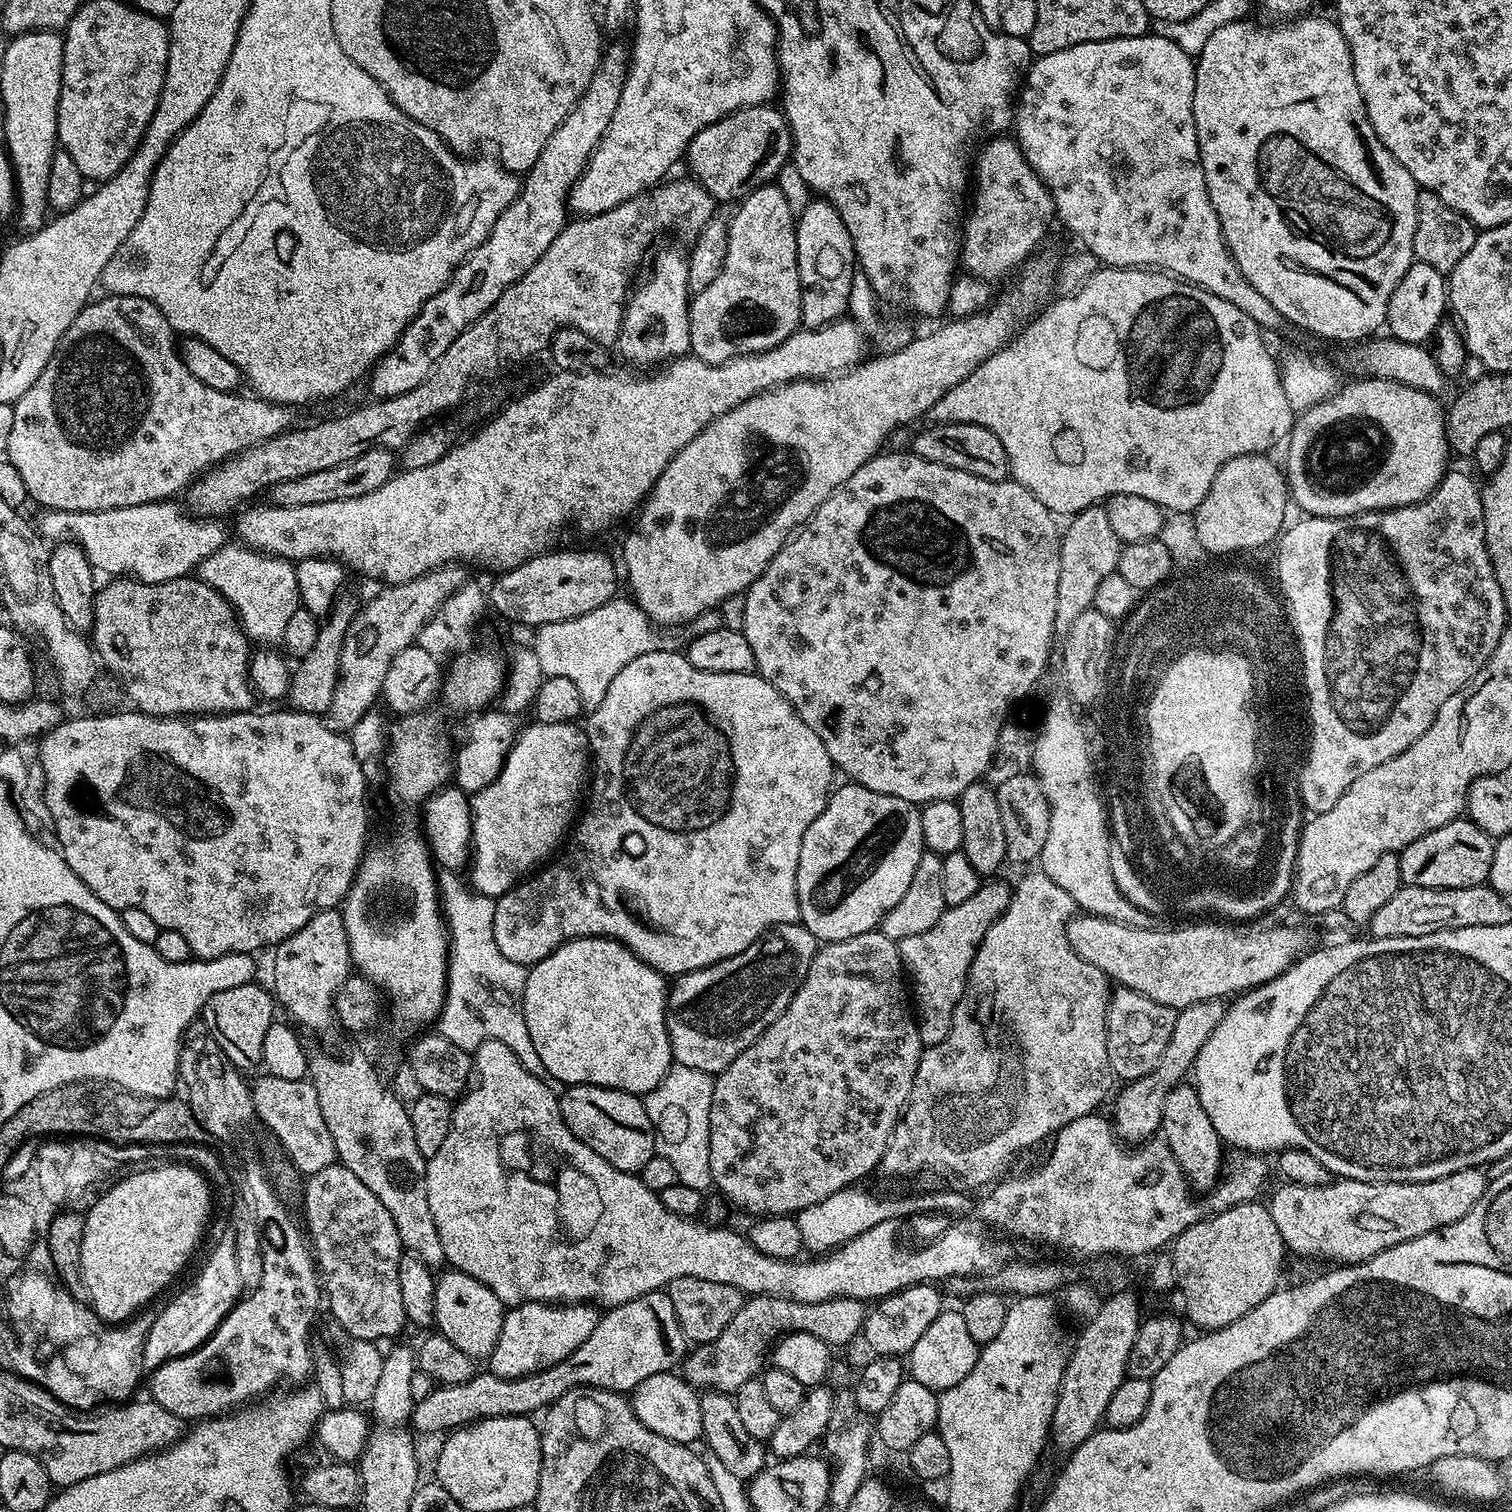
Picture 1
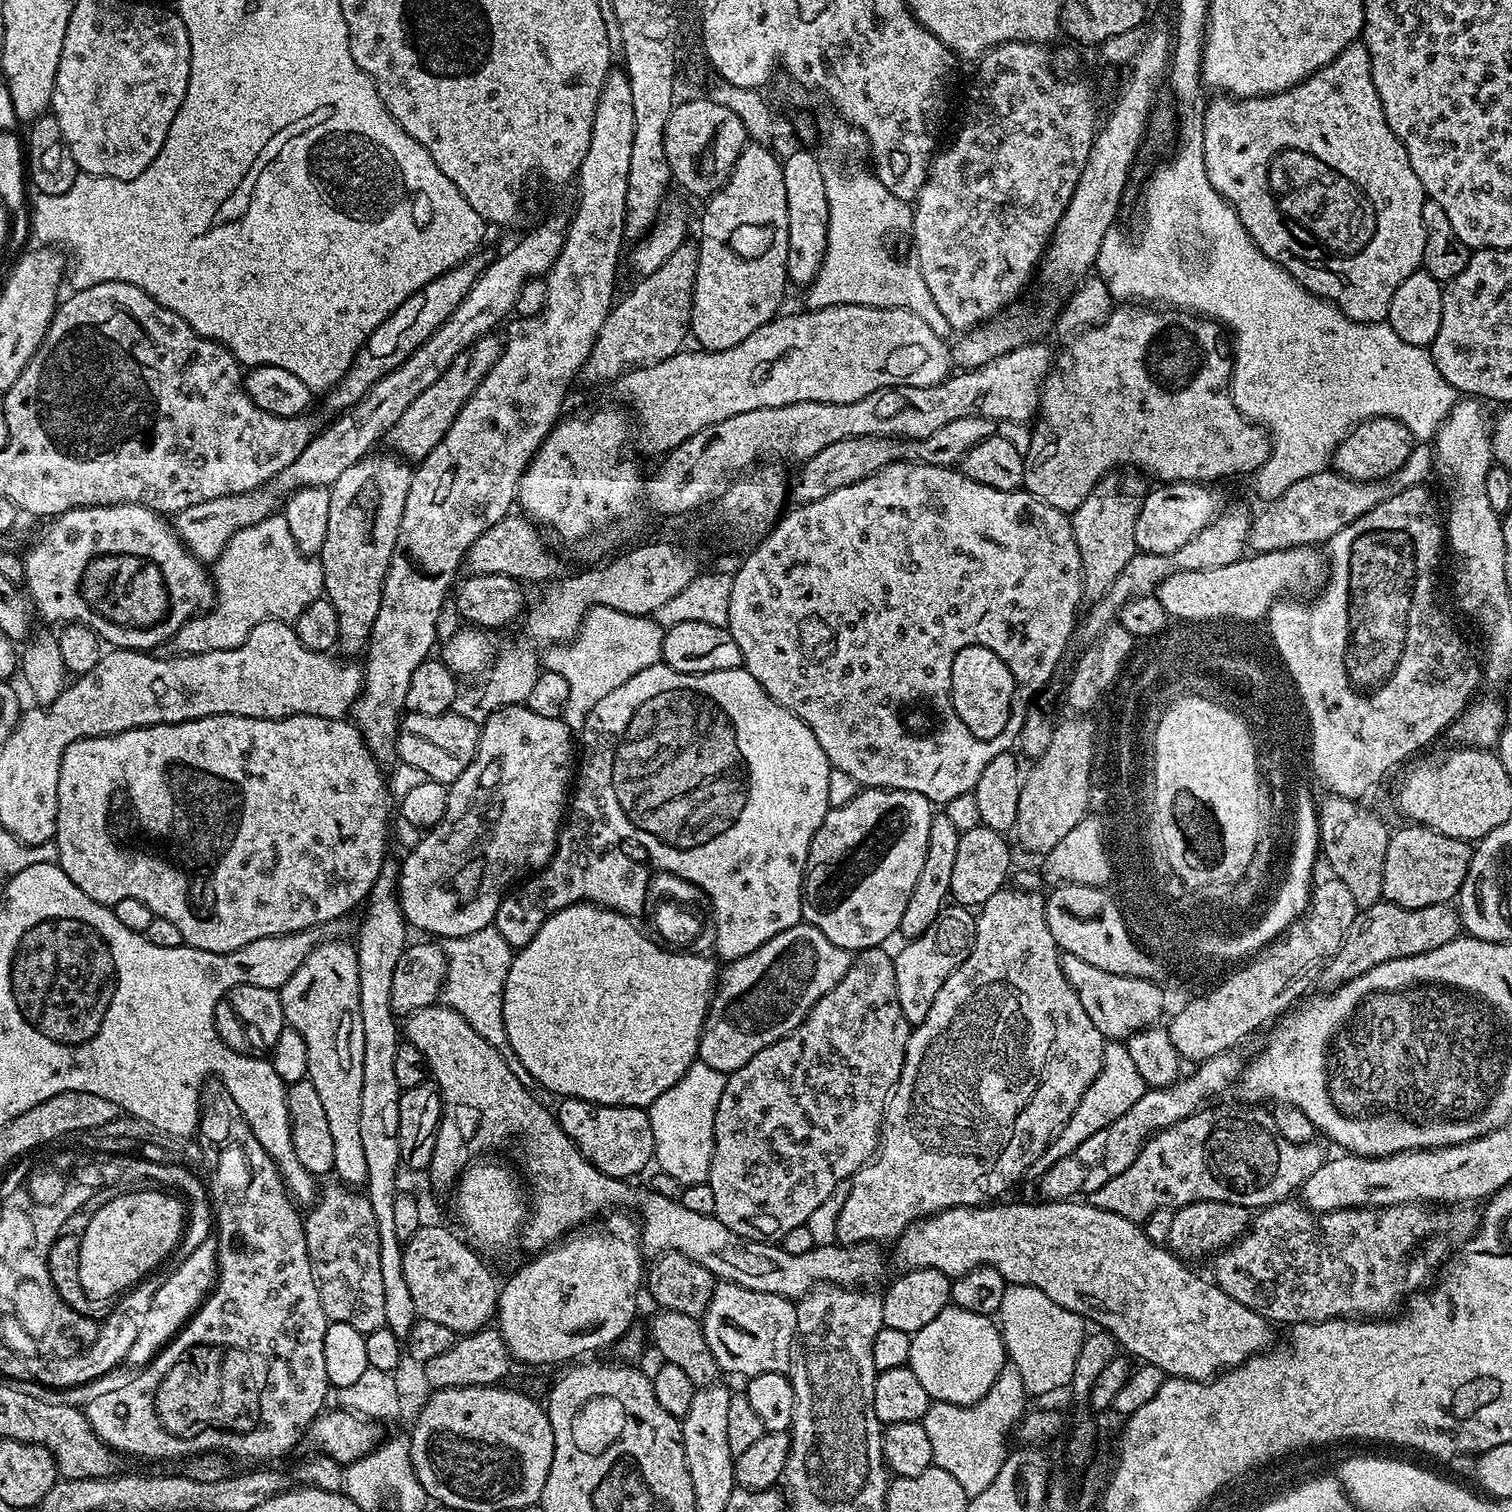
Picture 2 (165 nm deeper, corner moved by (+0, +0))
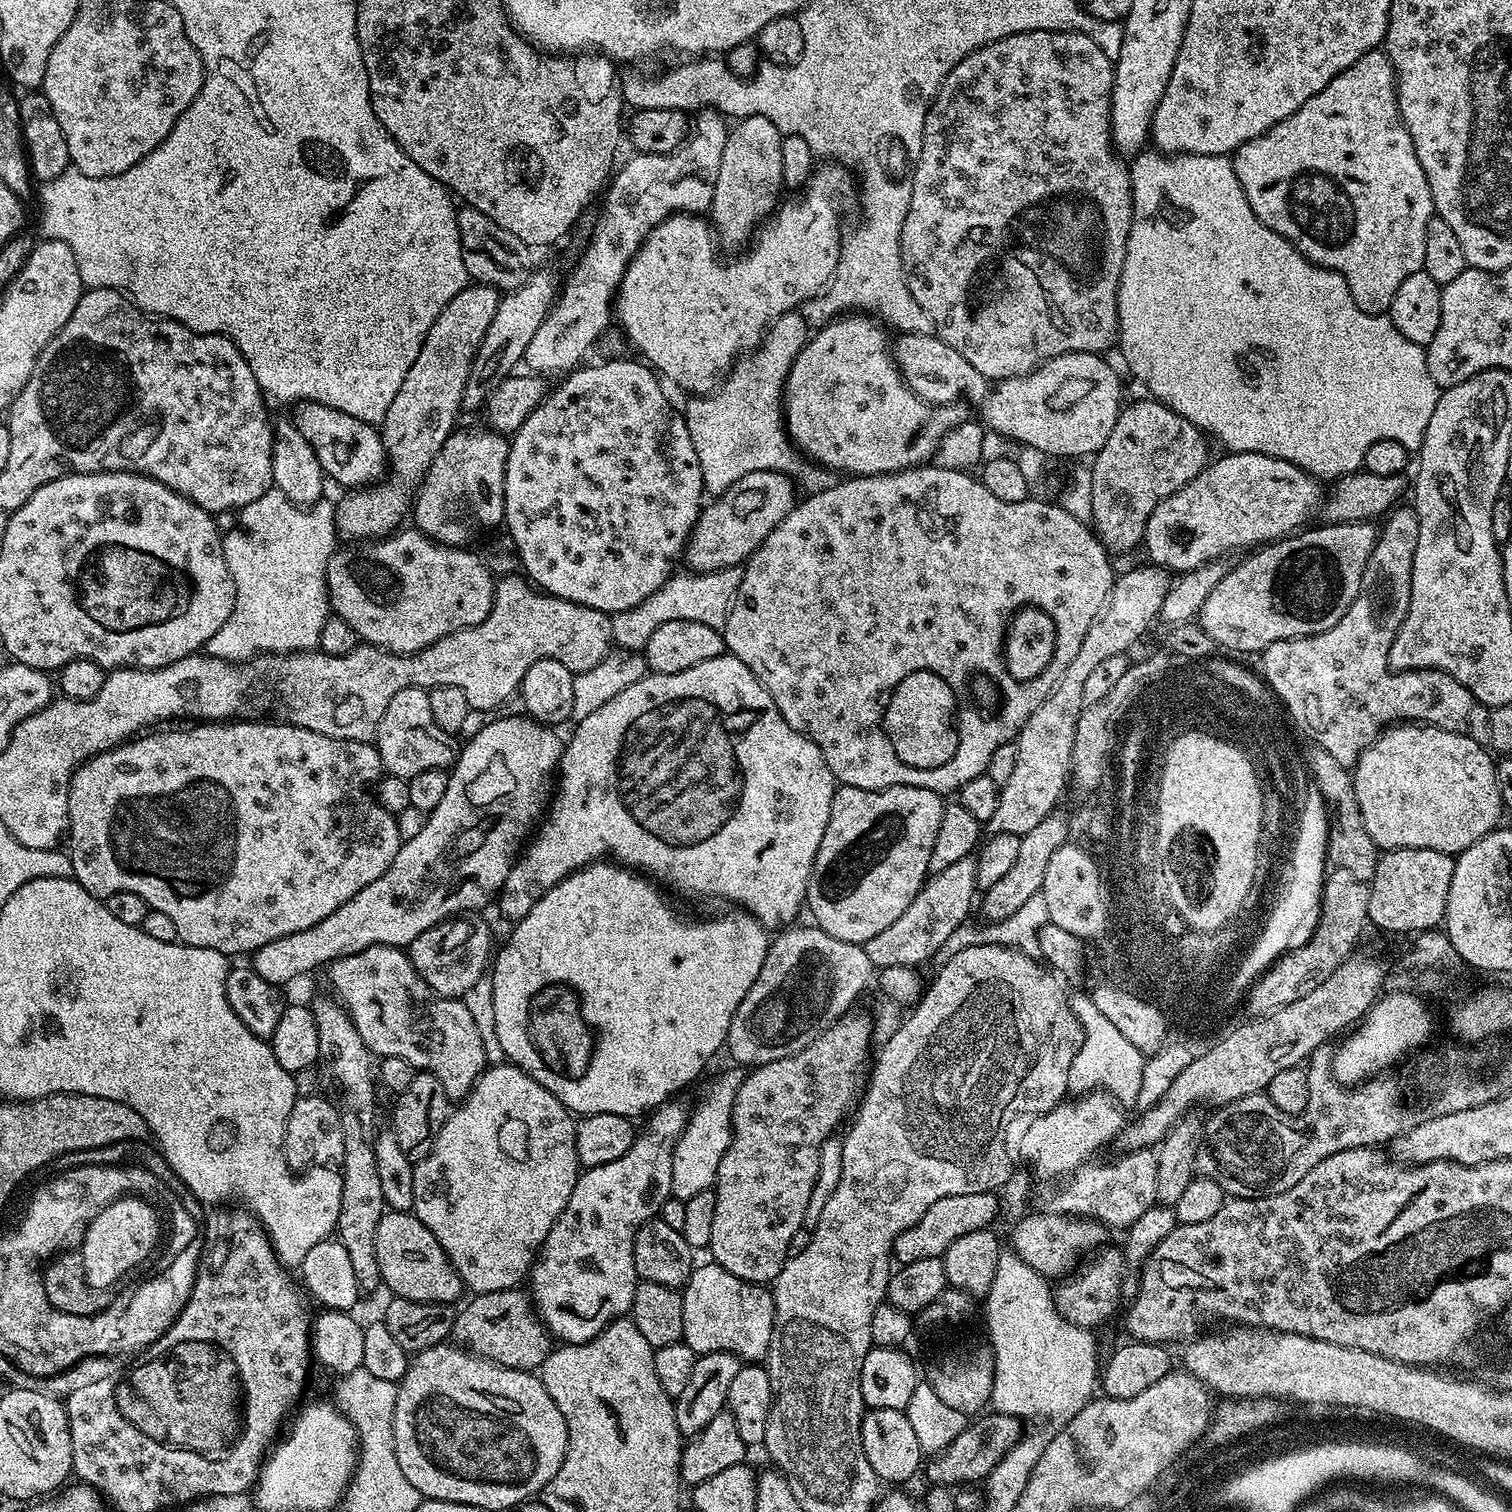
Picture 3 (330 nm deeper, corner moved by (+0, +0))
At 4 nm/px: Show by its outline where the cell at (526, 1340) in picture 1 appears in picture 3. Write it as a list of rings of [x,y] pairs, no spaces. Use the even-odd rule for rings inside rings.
[[[669,1102],[655,1109],[647,1120],[644,1132],[642,1128],[630,1150],[620,1160],[606,1162],[606,1166],[594,1166],[577,1175],[570,1202],[566,1202],[566,1210],[562,1210],[554,1222],[536,1259],[532,1261],[530,1300],[540,1323],[555,1339],[557,1336],[557,1341],[581,1344],[593,1340],[604,1327],[631,1309],[638,1283],[634,1270],[636,1232],[659,1213],[662,1202],[672,1195],[672,1152],[684,1130],[686,1112],[676,1102]]]

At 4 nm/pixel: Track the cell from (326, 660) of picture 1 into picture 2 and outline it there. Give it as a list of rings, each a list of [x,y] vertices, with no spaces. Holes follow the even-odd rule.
[[[369,454],[350,466],[330,486],[330,519],[318,554],[324,575],[323,595],[338,610],[339,647],[348,658],[359,657],[367,649],[412,481],[413,469],[403,459],[376,455]]]

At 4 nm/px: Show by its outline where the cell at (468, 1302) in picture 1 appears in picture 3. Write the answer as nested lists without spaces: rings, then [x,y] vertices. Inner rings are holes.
[[[385,1211],[376,1231],[376,1257],[383,1287],[388,1287],[393,1297],[401,1296],[427,1304],[455,1305],[456,1299],[466,1292],[464,1281],[438,1238],[434,1238],[431,1230],[412,1212]]]

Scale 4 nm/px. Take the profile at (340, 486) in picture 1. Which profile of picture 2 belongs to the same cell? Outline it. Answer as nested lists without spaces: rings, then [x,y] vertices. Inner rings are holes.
[[[496,334],[477,338],[465,352],[454,358],[454,362],[450,362],[450,366],[444,371],[442,378],[438,378],[438,382],[434,382],[434,386],[422,390],[422,394],[418,394],[418,398],[414,398],[414,402],[410,402],[410,406],[406,406],[402,418],[398,418],[398,422],[394,422],[394,426],[390,426],[390,430],[383,438],[383,443],[389,444],[393,448],[389,449],[405,461],[425,460],[430,454],[430,450],[434,450],[434,446],[438,446],[438,442],[442,442],[442,438],[446,438],[446,430],[450,430],[450,426],[454,422],[454,418],[458,418],[462,406],[472,397],[474,390],[478,390],[482,378],[486,378],[488,371],[496,365],[501,351],[502,340],[501,337],[496,337]]]

